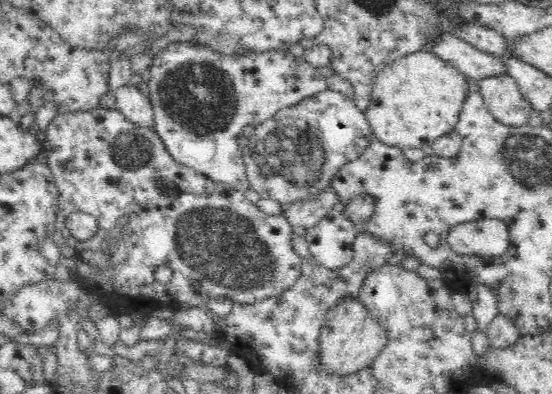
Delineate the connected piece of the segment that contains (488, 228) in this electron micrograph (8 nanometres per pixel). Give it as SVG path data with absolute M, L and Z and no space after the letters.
M484 218L461 223L460 255L477 255L494 261L508 251L508 228L501 219Z

